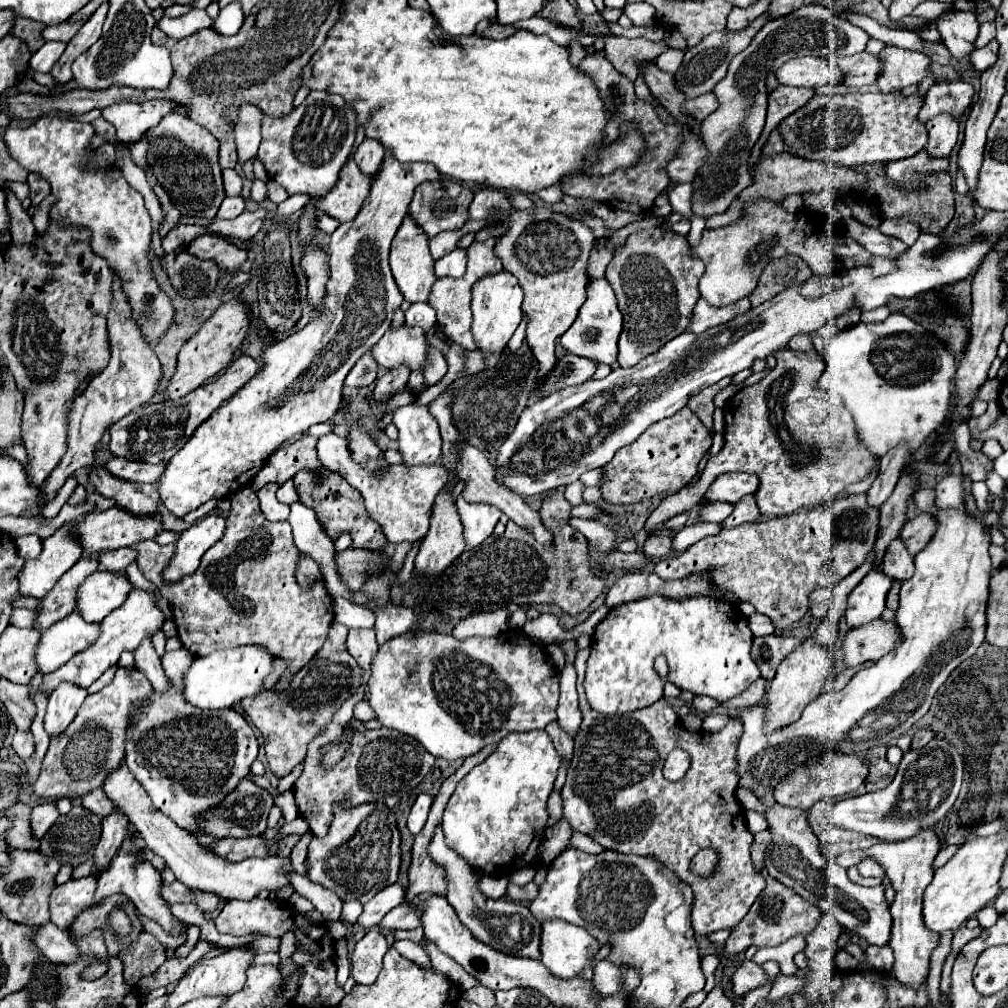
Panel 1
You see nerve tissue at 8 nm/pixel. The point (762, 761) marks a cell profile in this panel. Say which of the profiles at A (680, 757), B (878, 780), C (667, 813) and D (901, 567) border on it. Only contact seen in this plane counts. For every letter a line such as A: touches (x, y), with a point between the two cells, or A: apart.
A: apart
B: touches (875, 746)
C: touches (737, 748)
D: touches (913, 570)

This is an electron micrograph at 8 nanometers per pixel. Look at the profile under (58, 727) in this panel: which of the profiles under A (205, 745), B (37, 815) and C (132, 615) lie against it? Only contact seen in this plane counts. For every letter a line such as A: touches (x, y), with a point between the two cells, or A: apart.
A: apart
B: apart
C: touches (71, 683)

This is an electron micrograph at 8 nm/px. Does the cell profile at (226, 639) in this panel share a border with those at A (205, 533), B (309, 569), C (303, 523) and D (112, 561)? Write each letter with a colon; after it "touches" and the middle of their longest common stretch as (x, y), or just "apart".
A: touches (199, 562)
B: touches (295, 576)
C: touches (292, 536)
D: touches (136, 552)

